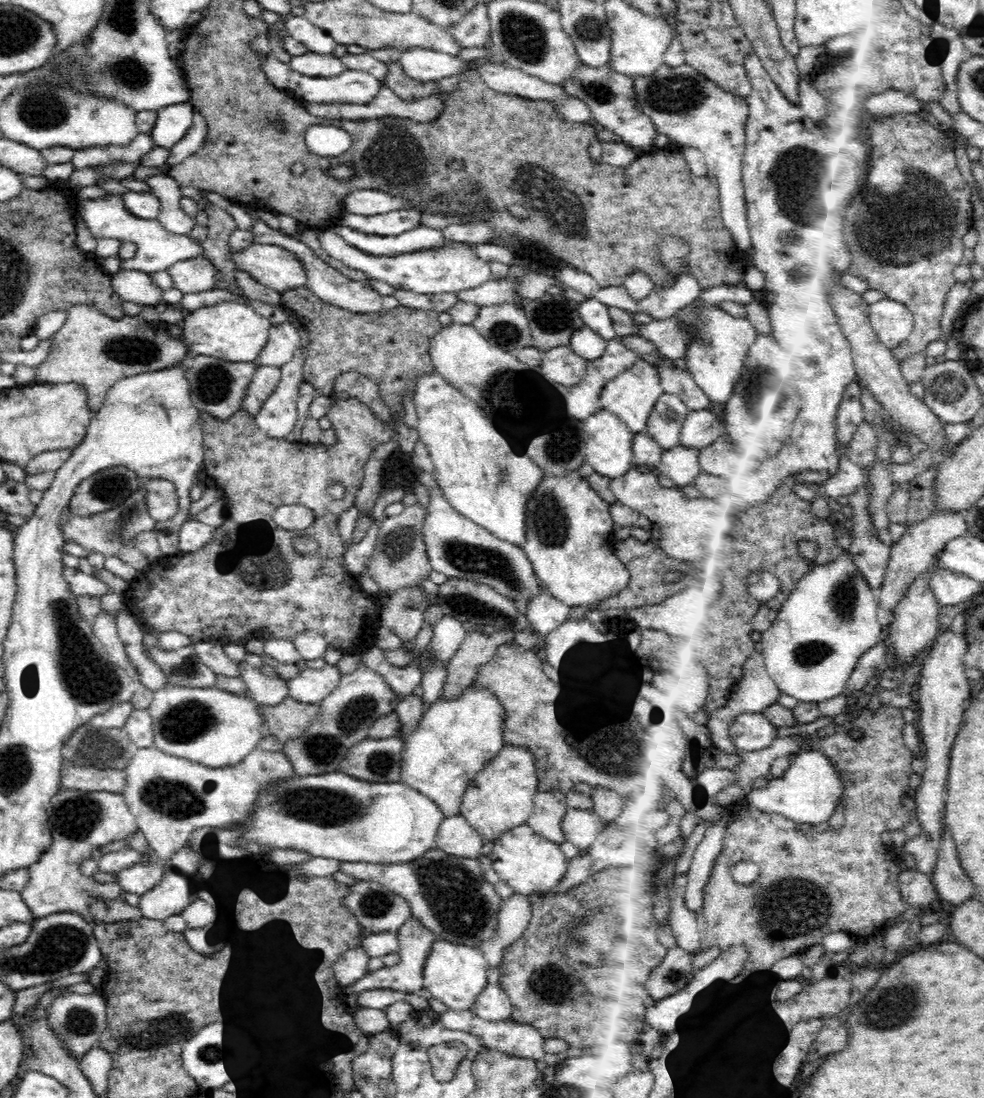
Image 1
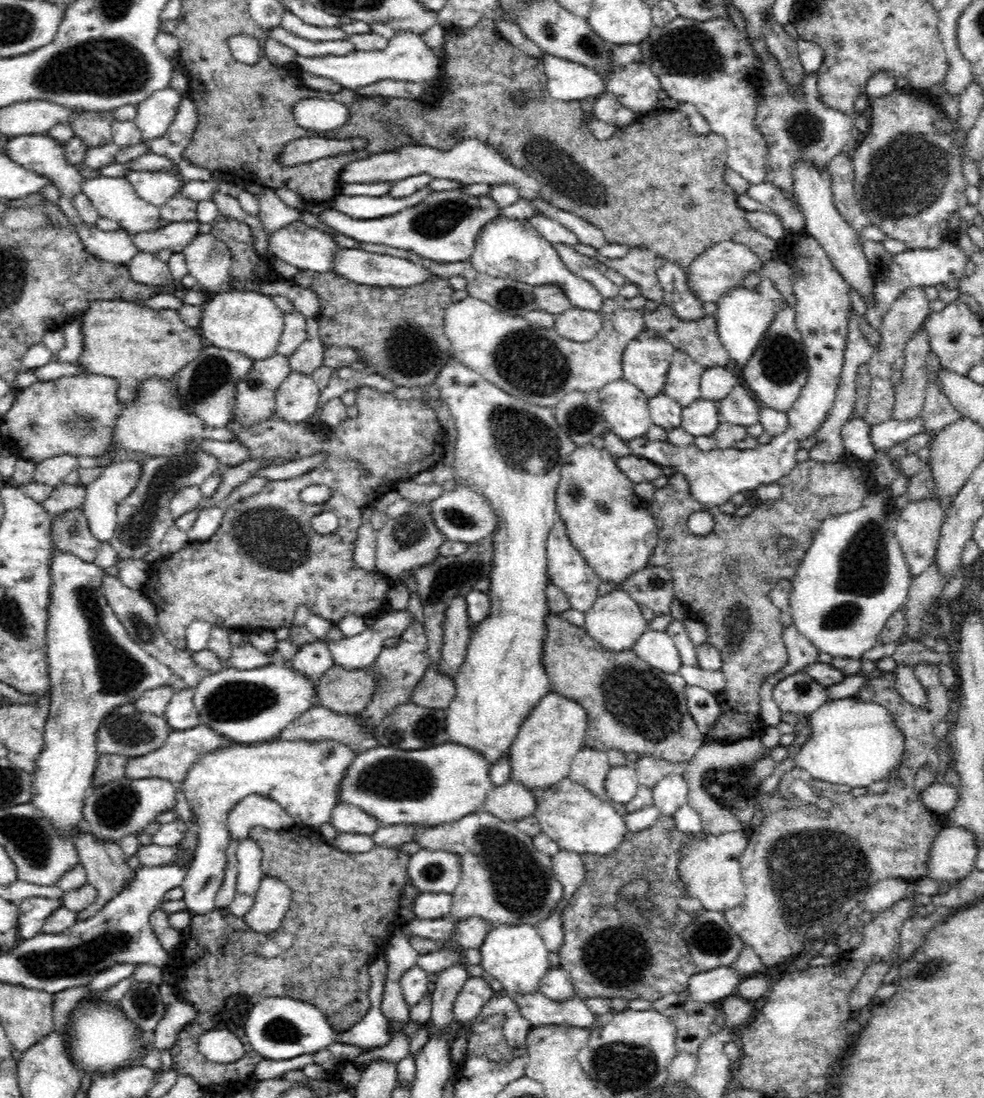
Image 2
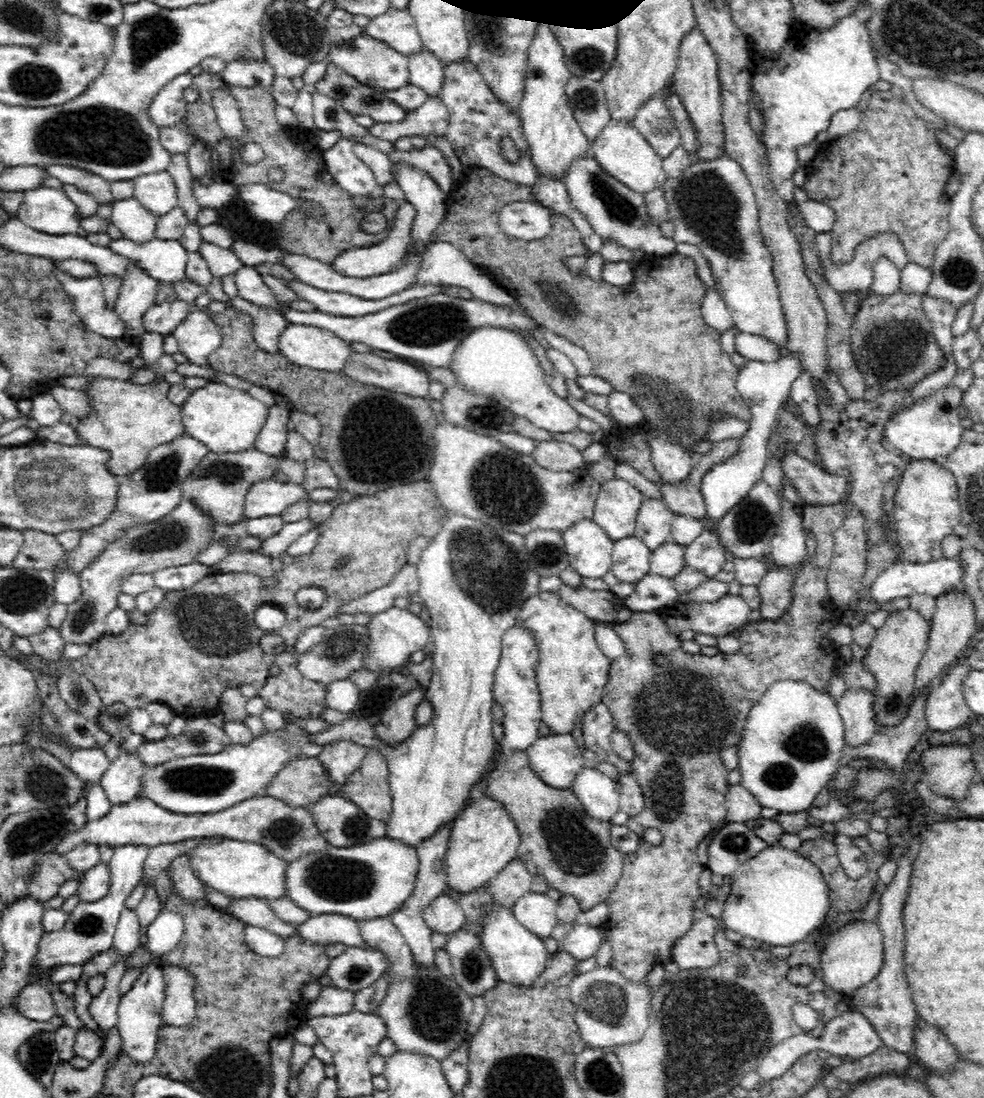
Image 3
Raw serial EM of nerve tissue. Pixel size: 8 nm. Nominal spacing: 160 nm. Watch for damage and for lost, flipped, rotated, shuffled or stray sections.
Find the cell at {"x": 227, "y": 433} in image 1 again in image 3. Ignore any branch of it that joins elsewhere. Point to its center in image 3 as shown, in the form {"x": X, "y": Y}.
{"x": 200, "y": 641}

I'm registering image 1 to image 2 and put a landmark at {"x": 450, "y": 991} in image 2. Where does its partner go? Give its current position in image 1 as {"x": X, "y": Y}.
{"x": 396, "y": 1021}

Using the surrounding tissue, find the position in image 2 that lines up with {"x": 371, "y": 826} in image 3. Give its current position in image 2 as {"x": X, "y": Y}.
{"x": 444, "y": 719}

